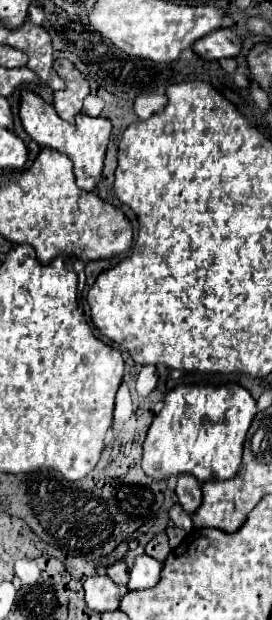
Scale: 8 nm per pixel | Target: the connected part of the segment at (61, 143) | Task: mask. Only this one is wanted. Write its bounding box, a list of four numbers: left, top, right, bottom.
[20,90,112,192]

